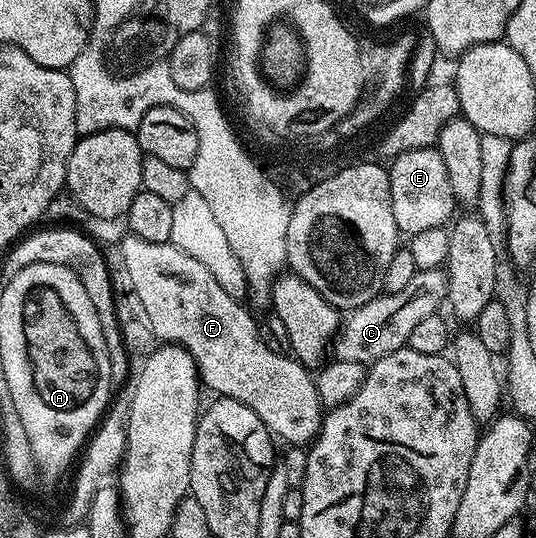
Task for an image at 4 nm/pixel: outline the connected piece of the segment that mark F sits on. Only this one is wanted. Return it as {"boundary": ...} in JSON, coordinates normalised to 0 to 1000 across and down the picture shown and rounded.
{"boundary":[[[243,433],[231,437],[222,452],[222,481],[229,487],[229,504],[237,509],[246,537],[252,539],[246,541],[250,554],[259,556],[278,582],[276,602],[284,608],[291,632],[345,647],[368,678],[377,717],[384,725],[388,719],[401,727],[394,730],[403,736],[465,753],[465,760],[472,760],[472,768],[487,775],[507,810],[522,818],[528,814],[535,827],[578,825],[595,801],[595,788],[603,784],[606,770],[604,758],[595,755],[582,691],[541,658],[509,656],[509,649],[500,649],[483,625],[478,587],[468,587],[470,580],[448,558],[427,552],[427,545],[420,545],[420,537],[405,530],[397,507],[390,507],[390,500],[382,500],[375,485],[353,478],[353,470],[330,463],[317,448],[287,452]]]}

